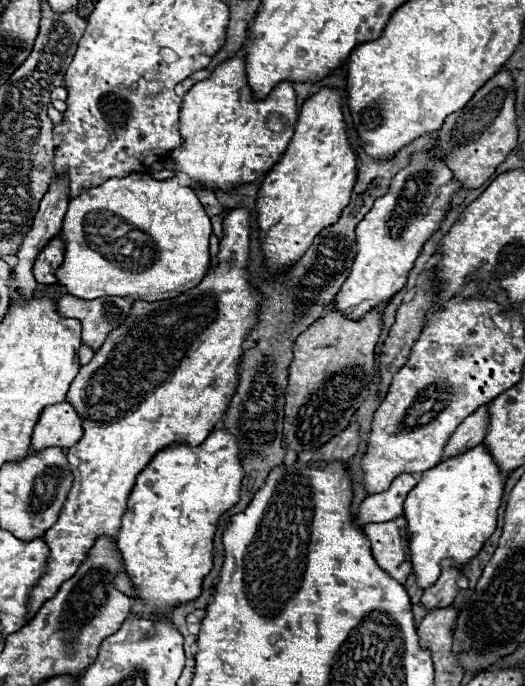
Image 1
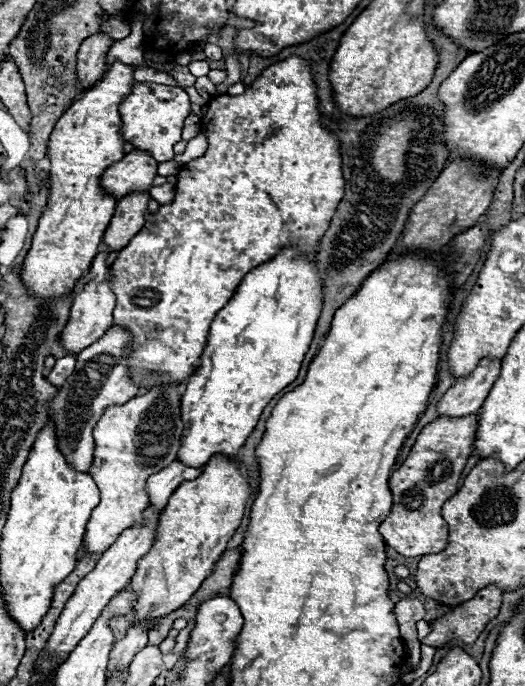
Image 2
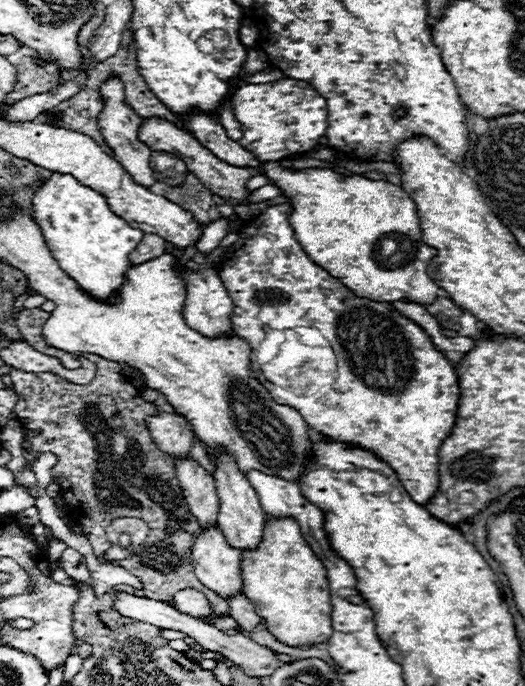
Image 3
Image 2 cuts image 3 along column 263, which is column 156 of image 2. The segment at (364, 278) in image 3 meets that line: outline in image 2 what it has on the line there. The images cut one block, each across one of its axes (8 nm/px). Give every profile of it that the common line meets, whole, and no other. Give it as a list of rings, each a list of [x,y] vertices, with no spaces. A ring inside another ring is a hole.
[[[132,150],[120,162],[106,168],[100,178],[102,188],[116,200],[130,192],[146,192],[156,176],[158,162],[146,150]]]

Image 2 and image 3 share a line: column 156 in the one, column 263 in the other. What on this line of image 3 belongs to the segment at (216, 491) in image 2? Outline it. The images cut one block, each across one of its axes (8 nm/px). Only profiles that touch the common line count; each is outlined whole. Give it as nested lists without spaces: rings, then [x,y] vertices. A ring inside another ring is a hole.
[[[274,518],[266,520],[262,542],[254,550],[242,552],[242,588],[244,596],[254,604],[258,616],[266,620],[266,628],[274,632],[274,638],[288,644],[288,646],[302,646],[302,644],[318,644],[326,642],[332,636],[332,602],[330,602],[330,588],[326,578],[326,568],[322,566],[320,558],[312,552],[306,544],[298,522],[292,518]]]

